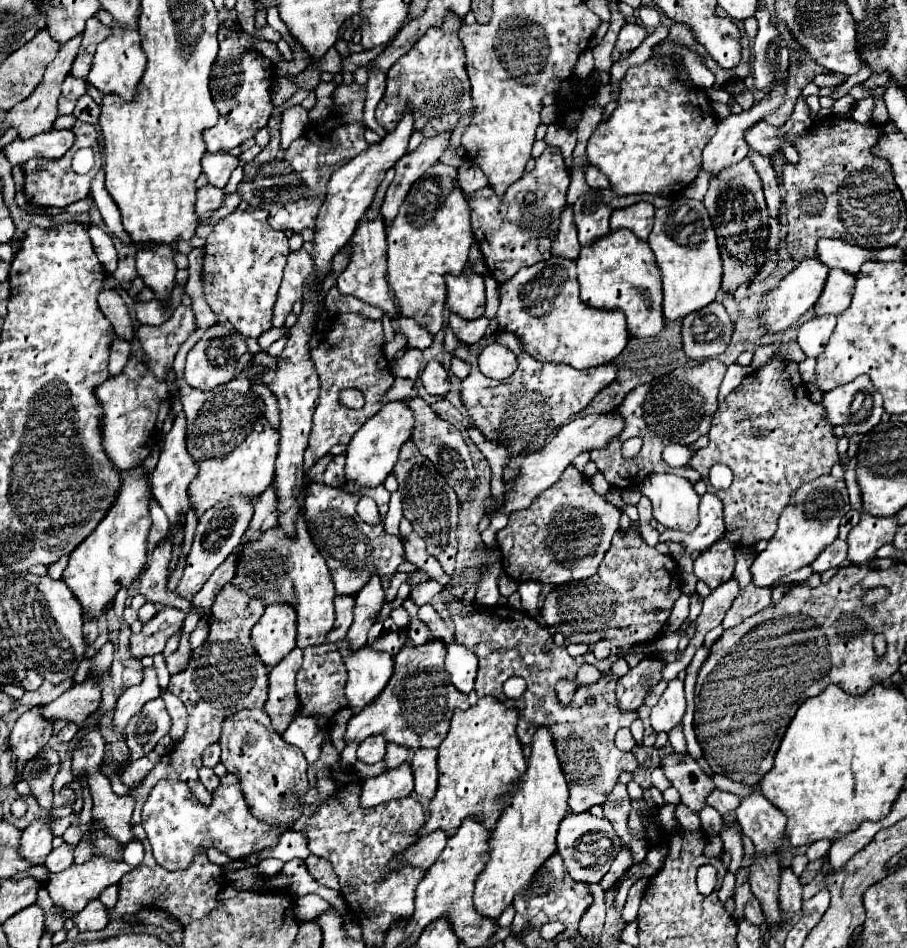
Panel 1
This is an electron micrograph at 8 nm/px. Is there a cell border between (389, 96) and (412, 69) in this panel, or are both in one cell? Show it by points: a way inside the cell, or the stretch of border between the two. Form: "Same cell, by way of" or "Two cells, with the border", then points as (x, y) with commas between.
Same cell, by way of (389, 95)

